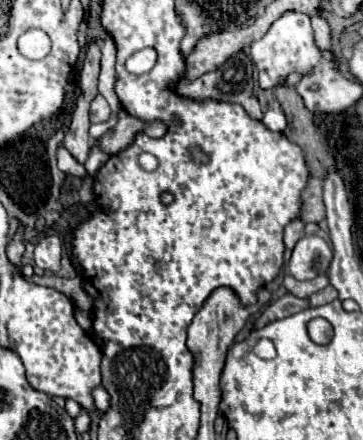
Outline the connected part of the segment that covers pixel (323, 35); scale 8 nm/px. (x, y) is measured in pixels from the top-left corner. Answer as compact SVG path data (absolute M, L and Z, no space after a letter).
M321 16L311 18L311 24L313 24L313 32L315 32L317 44L321 48L329 48L331 46L331 28L329 28L329 24Z

